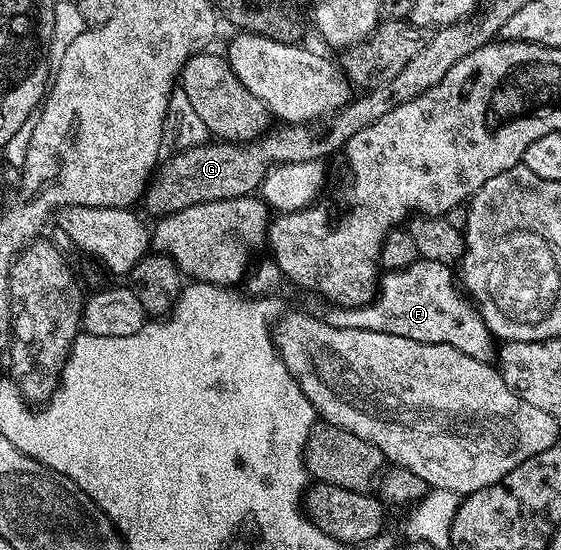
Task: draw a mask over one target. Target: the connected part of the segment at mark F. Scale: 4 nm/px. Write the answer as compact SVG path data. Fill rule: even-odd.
M422 259L414 261L404 269L384 272L375 298L367 305L346 309L328 304L326 308L325 319L335 329L381 331L385 335L401 335L421 343L451 345L457 351L485 362L490 362L497 353L496 338L487 329L478 305L457 284L456 274L450 265Z

